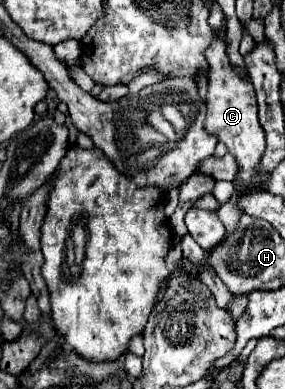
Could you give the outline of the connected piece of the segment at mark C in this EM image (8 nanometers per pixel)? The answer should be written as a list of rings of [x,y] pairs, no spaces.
[[[214,39],[210,47],[206,49],[206,61],[208,61],[208,93],[206,93],[206,131],[214,133],[226,147],[228,153],[234,155],[240,173],[236,177],[236,183],[246,187],[254,183],[254,173],[260,165],[260,159],[264,155],[266,139],[262,135],[262,127],[258,123],[258,107],[254,99],[254,87],[250,81],[240,79],[226,55],[226,43],[222,39]]]

